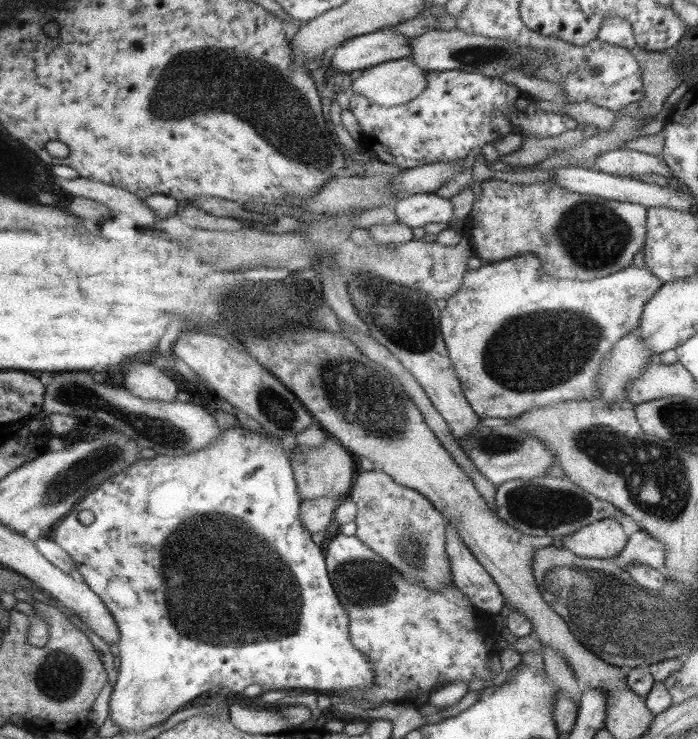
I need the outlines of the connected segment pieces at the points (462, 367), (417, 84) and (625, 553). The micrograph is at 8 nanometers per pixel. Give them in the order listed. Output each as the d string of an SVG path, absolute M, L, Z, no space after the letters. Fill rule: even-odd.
M524 254L500 261L492 261L481 268L467 270L460 291L449 298L446 309L441 312L440 325L450 360L454 364L456 374L458 374L468 403L481 418L514 419L537 407L545 408L549 405L559 404L560 402L598 398L600 390L598 390L598 382L596 382L598 378L596 378L596 375L598 375L598 369L602 367L602 361L606 359L606 355L610 355L612 347L626 334L640 327L640 316L642 316L640 312L644 311L644 306L654 297L654 294L660 290L663 284L650 269L646 267L636 268L636 266L628 266L617 270L617 272L609 276L594 280L560 280L547 276L541 266L540 259L533 254Z
M412 59L388 60L364 69L352 84L353 92L390 108L416 98L426 88L426 75Z
M639 529L629 536L629 541L615 559L616 564L627 570L630 565L648 565L663 570L666 548L654 536Z

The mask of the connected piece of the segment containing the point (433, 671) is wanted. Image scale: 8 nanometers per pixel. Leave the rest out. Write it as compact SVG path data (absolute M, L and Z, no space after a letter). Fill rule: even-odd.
M338 533L328 541L325 558L332 586L350 618L350 640L366 655L374 670L374 687L356 687L356 690L352 691L338 689L333 691L333 694L356 700L360 698L372 704L372 708L378 708L387 702L414 703L418 696L458 680L462 680L466 685L476 678L491 682L490 660L494 654L499 653L494 643L495 636L498 635L493 629L494 615L484 613L478 607L474 608L468 601L468 596L453 582L432 591L422 585L410 583L398 569L386 563L356 535Z

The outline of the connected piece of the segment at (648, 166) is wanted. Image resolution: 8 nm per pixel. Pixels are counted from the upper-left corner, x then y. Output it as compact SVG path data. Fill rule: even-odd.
M622 147L606 151L602 156L592 160L594 170L600 170L612 176L634 177L635 175L658 174L669 179L673 175L672 169L668 167L662 156Z

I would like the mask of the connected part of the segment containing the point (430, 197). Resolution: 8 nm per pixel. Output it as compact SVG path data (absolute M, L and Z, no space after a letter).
M435 192L402 196L391 209L398 217L397 222L412 228L424 227L429 222L448 223L454 214L452 201Z

